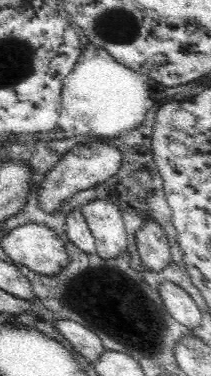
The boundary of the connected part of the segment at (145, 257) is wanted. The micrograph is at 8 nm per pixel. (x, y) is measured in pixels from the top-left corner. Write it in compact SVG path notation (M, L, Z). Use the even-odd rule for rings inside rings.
M147 220L135 232L139 263L149 271L161 272L171 262L170 246L157 222Z

